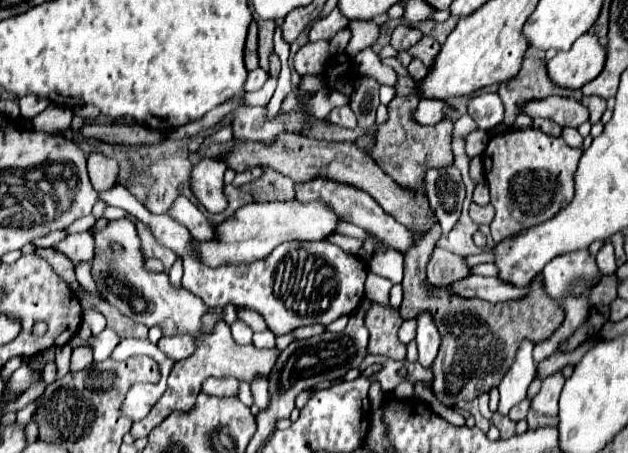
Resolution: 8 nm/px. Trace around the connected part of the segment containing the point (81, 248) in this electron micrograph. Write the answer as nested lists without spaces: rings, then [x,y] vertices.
[[[89,230],[81,232],[81,234],[71,234],[65,240],[57,242],[53,246],[53,250],[65,254],[73,262],[73,268],[75,268],[79,262],[89,262],[91,260],[91,254],[93,254],[93,236],[91,236]]]

